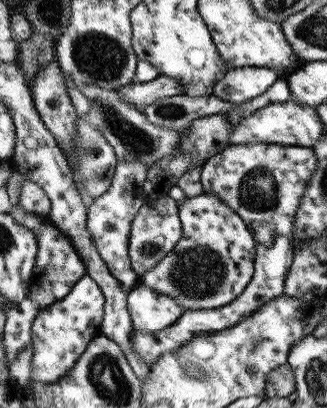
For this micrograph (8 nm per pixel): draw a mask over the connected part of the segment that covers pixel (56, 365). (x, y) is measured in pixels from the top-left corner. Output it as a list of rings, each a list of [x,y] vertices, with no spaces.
[[[85,275],[71,288],[71,292],[63,300],[48,305],[39,312],[33,323],[34,351],[31,378],[48,385],[65,377],[89,342],[101,335],[104,305],[105,296],[101,288],[88,275]]]

